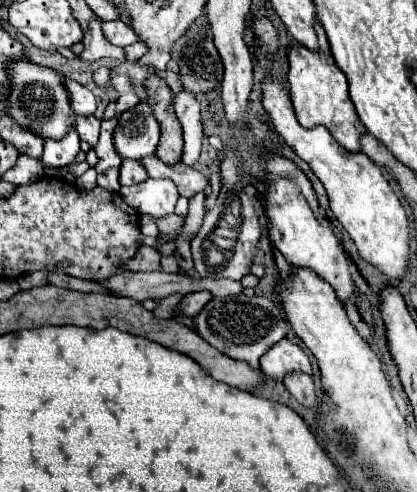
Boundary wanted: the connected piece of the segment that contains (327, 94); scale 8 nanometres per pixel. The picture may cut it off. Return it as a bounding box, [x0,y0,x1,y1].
[289,22,361,152]

